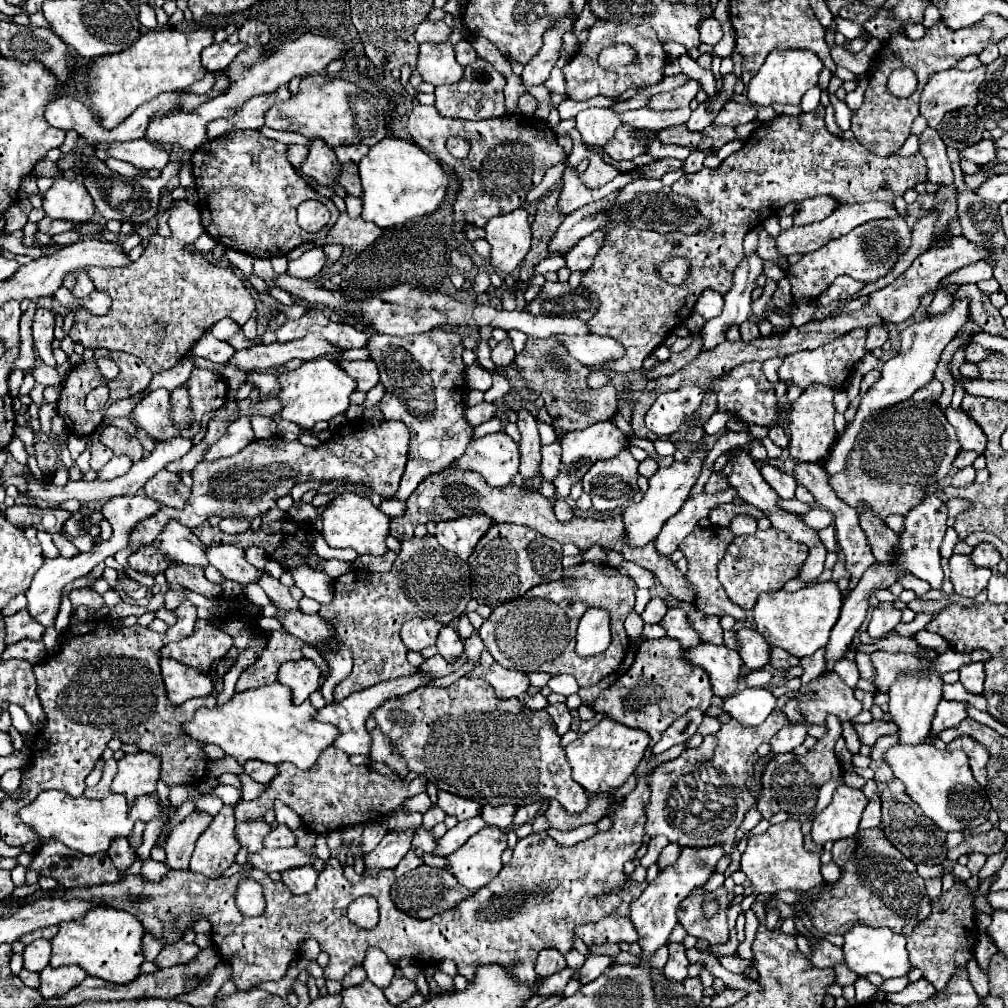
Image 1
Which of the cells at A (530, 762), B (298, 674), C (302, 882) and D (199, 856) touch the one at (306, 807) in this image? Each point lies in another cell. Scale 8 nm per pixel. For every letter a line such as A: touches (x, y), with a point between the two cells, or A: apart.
A: touches (425, 776)
B: apart
C: apart
D: touches (233, 814)

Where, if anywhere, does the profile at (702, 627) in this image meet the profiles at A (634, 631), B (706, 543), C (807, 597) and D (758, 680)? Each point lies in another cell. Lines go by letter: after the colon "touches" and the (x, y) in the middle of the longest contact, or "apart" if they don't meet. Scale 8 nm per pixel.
A: apart
B: touches (704, 612)
C: apart
D: apart

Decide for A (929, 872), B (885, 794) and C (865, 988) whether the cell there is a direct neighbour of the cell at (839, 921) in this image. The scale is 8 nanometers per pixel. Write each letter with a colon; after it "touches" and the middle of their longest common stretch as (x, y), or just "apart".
A: touches (918, 873)
B: touches (895, 847)
C: apart

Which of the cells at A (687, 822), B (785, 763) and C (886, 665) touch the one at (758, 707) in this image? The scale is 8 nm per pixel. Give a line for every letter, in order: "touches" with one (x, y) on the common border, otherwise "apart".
A: touches (752, 726)
B: apart
C: apart

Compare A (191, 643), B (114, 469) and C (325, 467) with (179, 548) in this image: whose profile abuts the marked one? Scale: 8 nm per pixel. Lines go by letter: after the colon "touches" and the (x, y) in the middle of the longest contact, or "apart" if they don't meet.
A: apart
B: apart
C: touches (166, 524)

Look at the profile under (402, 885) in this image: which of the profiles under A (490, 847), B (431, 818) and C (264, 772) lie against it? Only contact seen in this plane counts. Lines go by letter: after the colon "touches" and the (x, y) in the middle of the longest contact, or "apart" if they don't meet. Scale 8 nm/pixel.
A: touches (457, 880)
B: apart
C: apart

